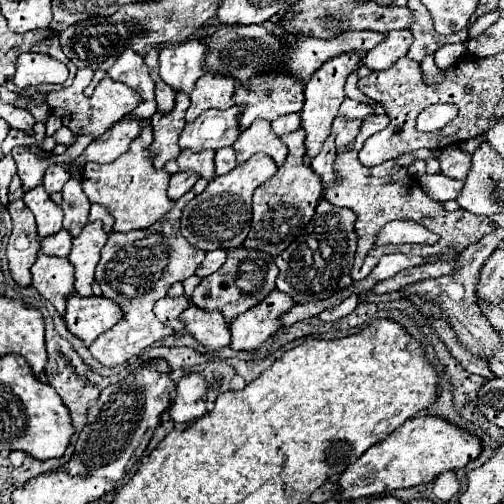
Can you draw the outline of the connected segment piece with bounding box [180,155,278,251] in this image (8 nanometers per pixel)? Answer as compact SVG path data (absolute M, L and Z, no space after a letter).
M254 155L244 165L238 165L234 171L222 177L214 177L208 187L184 207L180 219L180 233L188 239L192 247L198 247L202 251L240 247L250 231L252 193L258 185L270 179L276 169L276 163L272 163L268 155Z

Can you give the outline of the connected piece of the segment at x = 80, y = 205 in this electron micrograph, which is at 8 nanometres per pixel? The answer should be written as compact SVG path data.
M70 177L62 189L64 195L64 203L62 203L62 211L64 211L64 229L76 237L80 235L80 231L84 229L84 225L88 223L88 211L90 211L90 201L84 195L80 181Z

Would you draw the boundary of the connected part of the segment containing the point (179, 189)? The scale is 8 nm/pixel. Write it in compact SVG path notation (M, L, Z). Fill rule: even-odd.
M184 171L184 173L176 173L170 177L170 185L168 185L168 197L172 201L178 201L186 191L190 191L194 187L194 183L198 181L198 175L194 171Z

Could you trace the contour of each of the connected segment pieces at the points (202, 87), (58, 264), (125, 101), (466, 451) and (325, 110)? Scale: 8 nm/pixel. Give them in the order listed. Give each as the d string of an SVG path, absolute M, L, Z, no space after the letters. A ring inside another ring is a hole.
M204 73L190 93L190 107L186 111L186 123L192 123L198 115L208 109L230 109L232 95L236 89L236 81L230 77L220 77L212 73Z
M40 251L38 261L32 265L32 287L56 307L60 317L64 317L66 297L74 291L72 265L68 259L50 257Z
M80 68L70 87L48 93L48 105L52 113L58 115L74 135L92 133L94 137L100 137L108 127L112 127L116 121L120 121L128 111L132 111L140 103L138 95L128 85L112 81L108 75L98 83L92 97L84 97L83 92L91 83L93 76L94 72L90 68Z
M412 417L396 431L392 431L384 441L372 445L356 463L348 465L348 469L338 479L340 497L346 501L368 495L378 497L392 489L430 483L436 479L436 475L444 471L456 471L466 467L480 455L480 451L482 445L478 437L458 429L456 425L440 417Z
M344 53L344 55L338 55L334 59L328 59L314 75L312 79L306 83L306 89L304 89L304 107L300 111L300 117L302 117L302 129L306 131L306 155L304 159L310 161L312 157L316 157L322 149L322 143L326 141L326 137L330 135L330 127L332 127L332 121L338 113L338 107L340 103L344 101L344 83L346 83L346 77L360 67L360 59L364 55L362 53Z

